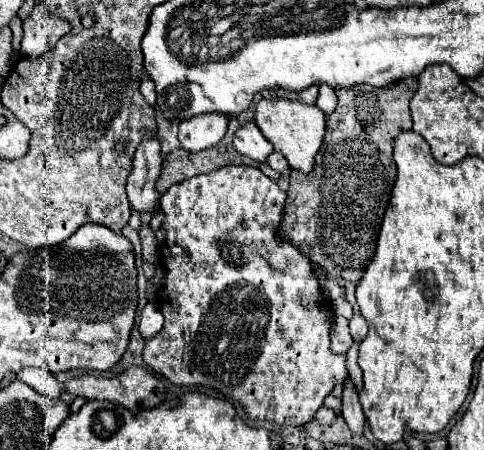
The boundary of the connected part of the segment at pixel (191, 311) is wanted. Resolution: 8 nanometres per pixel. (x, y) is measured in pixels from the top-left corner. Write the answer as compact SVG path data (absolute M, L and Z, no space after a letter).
M226 165L212 173L196 175L192 179L172 185L162 195L160 199L160 207L164 213L162 229L166 231L166 239L162 245L162 267L166 271L166 281L164 281L164 287L158 291L156 305L164 315L164 327L156 337L146 341L142 359L148 367L152 367L156 373L170 379L174 385L208 385L220 391L226 399L242 405L246 415L254 421L276 421L280 425L300 427L312 421L312 417L316 415L316 409L322 405L324 397L334 389L334 385L344 383L348 369L346 369L346 357L330 351L328 331L332 325L332 307L330 307L330 299L322 293L318 281L312 275L310 259L290 241L280 237L280 221L284 213L284 203L286 203L286 193L278 187L278 183L268 179L260 169L248 167L248 165Z

